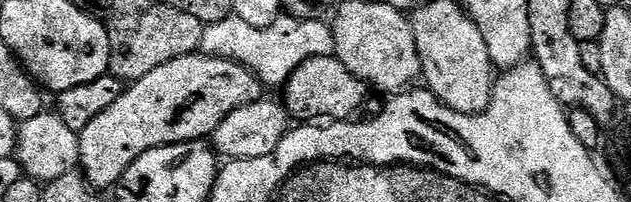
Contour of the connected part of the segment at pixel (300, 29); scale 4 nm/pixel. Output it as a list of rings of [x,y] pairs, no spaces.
[[[235,16],[205,25],[202,50],[209,58],[234,62],[256,75],[265,87],[283,88],[290,76],[311,58],[326,58],[335,55],[336,45],[331,25],[324,20],[298,20],[282,16],[270,28],[250,28],[246,20]]]

